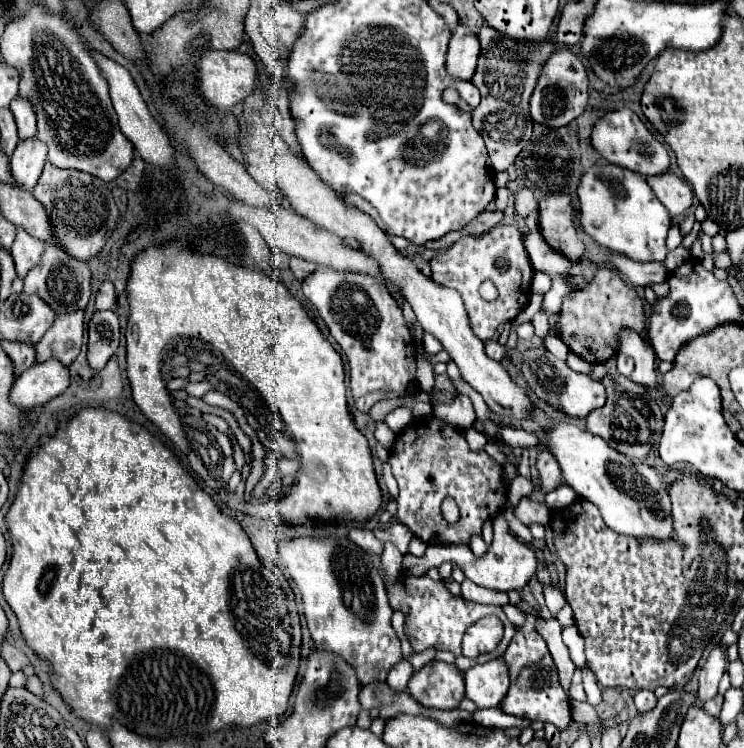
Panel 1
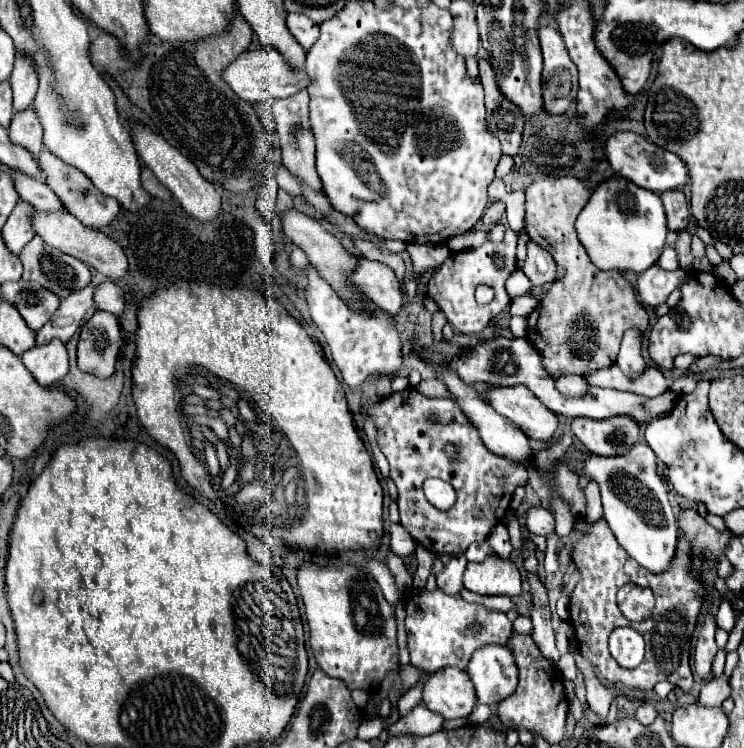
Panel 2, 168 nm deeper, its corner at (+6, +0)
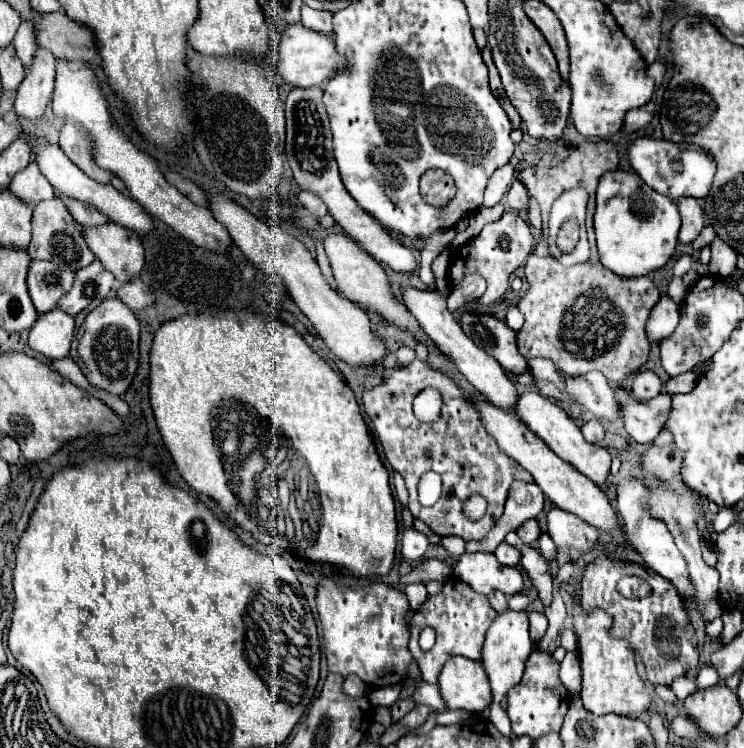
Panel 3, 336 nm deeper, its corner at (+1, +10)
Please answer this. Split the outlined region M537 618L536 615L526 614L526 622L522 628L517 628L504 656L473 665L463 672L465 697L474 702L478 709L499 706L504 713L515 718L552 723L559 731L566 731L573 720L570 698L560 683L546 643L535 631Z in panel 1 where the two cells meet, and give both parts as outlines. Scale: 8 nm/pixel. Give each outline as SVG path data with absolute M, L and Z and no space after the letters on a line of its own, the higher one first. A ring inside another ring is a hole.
M526 614L526 622L517 628L513 639L504 652L504 660L509 670L510 688L500 703L504 713L530 722L552 723L559 731L566 731L571 725L571 703L568 693L560 683L554 660L551 659L542 636L535 631L538 616Z
M504 656L473 665L463 675L465 697L474 702L478 709L500 706L510 688L509 670Z

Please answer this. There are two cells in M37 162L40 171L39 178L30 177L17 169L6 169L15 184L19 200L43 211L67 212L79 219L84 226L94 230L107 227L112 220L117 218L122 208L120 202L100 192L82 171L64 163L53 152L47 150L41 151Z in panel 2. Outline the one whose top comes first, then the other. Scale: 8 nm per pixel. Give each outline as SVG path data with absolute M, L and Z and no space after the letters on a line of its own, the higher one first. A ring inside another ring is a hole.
M47 150L41 151L41 155L37 157L37 162L40 171L40 182L44 182L44 185L48 186L52 192L55 192L56 197L60 199L60 202L63 202L65 212L79 219L84 226L94 230L101 230L101 228L107 227L112 220L117 218L122 208L120 202L100 192L82 171L64 163L53 152Z
M7 168L6 170L15 184L19 200L43 211L65 212L63 202L60 202L55 192L44 185L44 182L40 182L39 178L30 177L17 169Z

